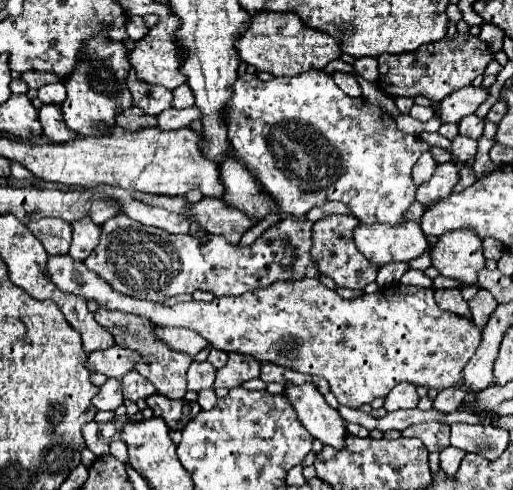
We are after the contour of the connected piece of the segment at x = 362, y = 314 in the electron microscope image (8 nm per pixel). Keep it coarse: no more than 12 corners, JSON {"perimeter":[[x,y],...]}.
{"perimeter":[[48,256],[62,292],[322,376],[360,408],[458,384],[482,334],[432,290],[318,278],[166,306]]}

